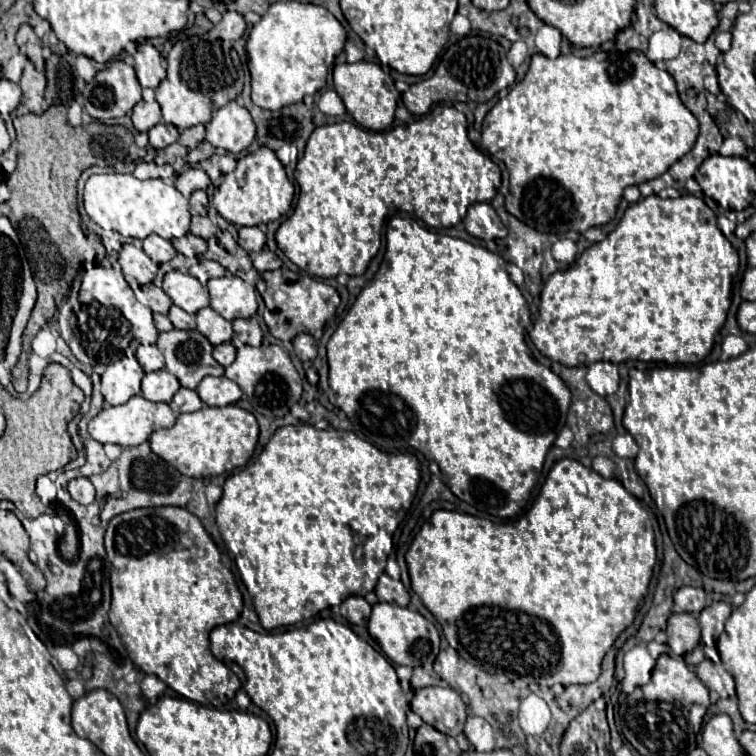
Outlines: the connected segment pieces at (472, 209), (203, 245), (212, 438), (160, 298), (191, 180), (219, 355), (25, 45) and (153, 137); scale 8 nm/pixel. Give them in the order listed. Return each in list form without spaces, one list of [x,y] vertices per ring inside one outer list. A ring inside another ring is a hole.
[[[486,202],[468,206],[466,218],[464,218],[465,229],[470,236],[480,240],[494,240],[494,238],[506,238],[506,226],[494,212],[494,208]]]
[[[191,233],[186,234],[186,236],[182,238],[173,239],[171,242],[176,251],[187,258],[200,256],[200,254],[204,254],[208,248],[206,240],[194,236]]]
[[[202,406],[198,412],[180,414],[172,428],[162,428],[150,436],[152,452],[170,466],[176,466],[180,474],[190,478],[212,478],[224,472],[242,468],[254,454],[258,442],[258,422],[252,412],[240,406],[212,408]]]
[[[154,284],[146,286],[146,294],[148,294],[148,306],[152,312],[160,312],[160,314],[168,314],[172,300],[164,294],[162,288],[156,288]]]
[[[190,168],[176,178],[176,188],[182,192],[182,196],[190,198],[194,190],[206,190],[210,186],[210,178],[202,168]]]
[[[228,342],[228,344],[220,344],[220,346],[214,346],[214,360],[222,366],[230,366],[236,358],[236,348]]]
[[[22,24],[16,34],[16,44],[22,54],[26,54],[38,72],[44,72],[44,58],[42,58],[42,40],[34,34],[32,26]]]
[[[162,122],[156,124],[148,134],[150,134],[150,146],[154,146],[156,150],[174,144],[174,142],[178,140],[178,136],[180,136],[176,126],[172,126],[172,124],[162,124]]]

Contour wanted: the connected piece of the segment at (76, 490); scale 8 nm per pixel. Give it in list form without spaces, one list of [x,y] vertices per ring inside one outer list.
[[[88,478],[70,480],[68,492],[80,504],[90,504],[90,502],[94,502],[94,496],[96,496],[96,490],[94,490],[94,486],[92,486],[92,482]]]

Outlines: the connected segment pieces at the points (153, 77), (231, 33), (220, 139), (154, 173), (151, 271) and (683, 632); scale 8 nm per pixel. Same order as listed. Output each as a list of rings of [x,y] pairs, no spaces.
[[[152,44],[138,46],[138,52],[134,56],[136,64],[136,76],[140,80],[142,88],[158,88],[158,84],[166,78],[166,60],[160,56],[160,52]]]
[[[226,12],[214,30],[220,40],[240,40],[246,30],[246,22],[238,12]]]
[[[228,102],[212,114],[212,120],[206,124],[206,140],[226,152],[238,154],[250,146],[254,140],[256,128],[244,106],[238,102]]]
[[[138,162],[134,176],[140,178],[140,180],[146,180],[146,178],[160,178],[169,179],[175,177],[175,170],[170,164],[157,165],[155,162]]]
[[[124,244],[118,256],[122,272],[128,280],[136,280],[140,286],[148,284],[156,276],[156,264],[146,256],[146,252],[134,244]]]
[[[672,614],[668,618],[666,634],[668,646],[678,656],[692,652],[700,642],[700,626],[692,614]]]

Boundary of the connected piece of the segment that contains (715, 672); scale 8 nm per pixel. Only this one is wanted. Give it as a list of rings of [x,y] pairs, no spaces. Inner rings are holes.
[[[709,663],[708,667],[701,667],[696,675],[709,691],[716,692],[720,698],[736,696],[734,678],[722,666]]]

